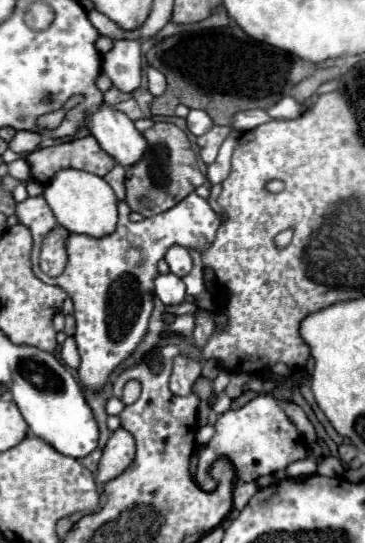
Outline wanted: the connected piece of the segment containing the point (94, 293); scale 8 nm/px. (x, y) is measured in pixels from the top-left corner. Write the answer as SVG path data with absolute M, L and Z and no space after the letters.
M189 194L177 206L161 212L157 216L145 218L141 222L129 220L129 206L119 202L119 222L117 230L105 238L91 238L83 234L69 236L69 264L65 272L57 278L51 278L39 270L39 252L35 248L41 246L47 228L57 224L49 204L43 196L27 198L17 204L17 218L23 226L27 226L33 234L33 252L31 264L37 278L47 284L55 284L63 288L75 304L73 316L77 320L75 342L81 356L81 366L77 368L81 384L89 390L99 390L113 368L121 364L143 340L147 332L147 322L153 310L153 280L157 278L157 262L165 256L165 252L178 244L197 252L205 252L215 232L221 224L217 214L211 210L207 200L197 194Z

